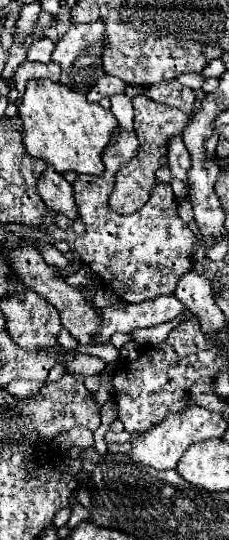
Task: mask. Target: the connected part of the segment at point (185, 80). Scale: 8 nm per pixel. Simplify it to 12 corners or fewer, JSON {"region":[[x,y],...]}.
{"region":[[184,73],[176,78],[191,89],[199,89],[203,83],[200,74]]}

